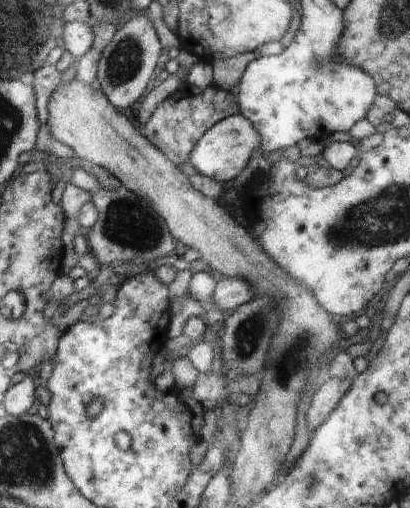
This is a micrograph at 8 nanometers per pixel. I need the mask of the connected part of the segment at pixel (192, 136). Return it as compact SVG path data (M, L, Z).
M182 84L173 94L157 105L155 113L141 128L141 132L176 166L189 161L191 151L207 129L218 121L232 114L240 113L230 90L223 90L214 85L203 90L192 84Z

